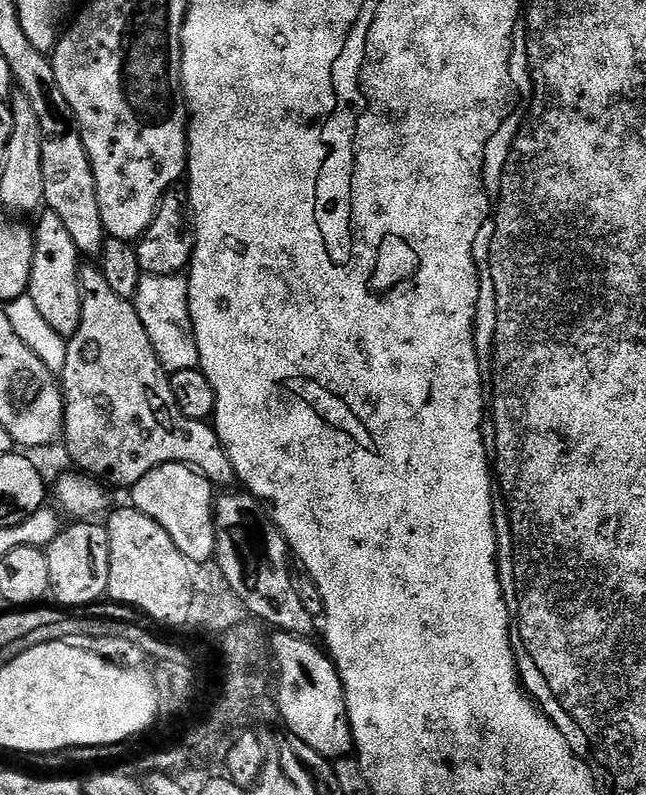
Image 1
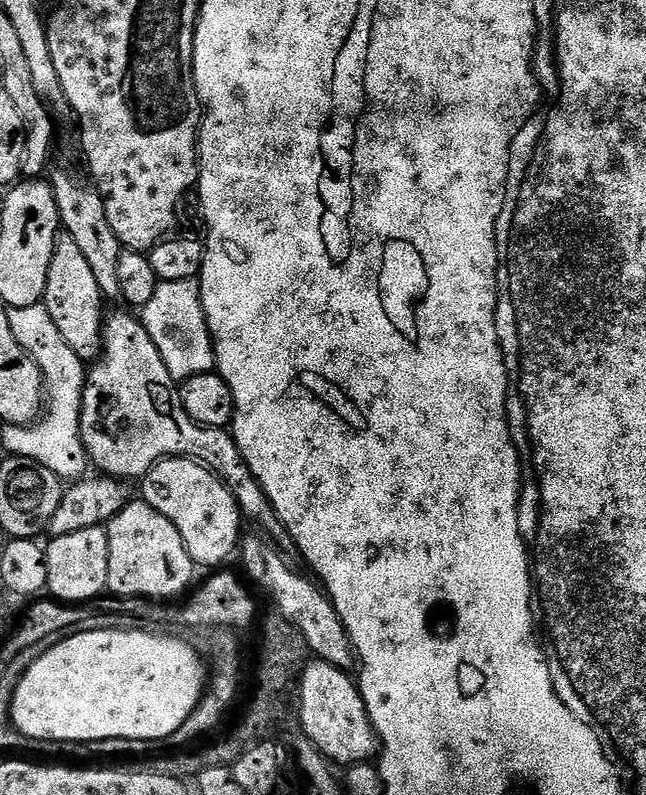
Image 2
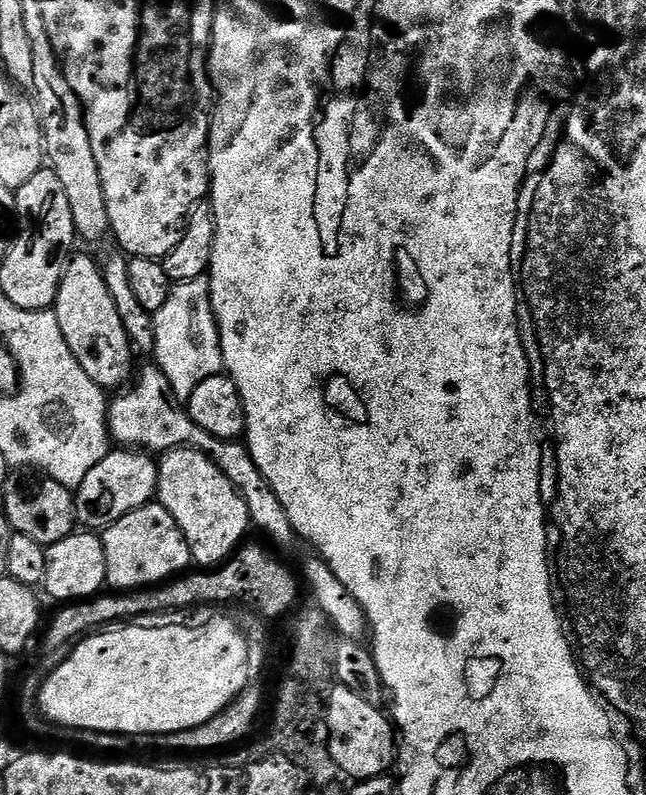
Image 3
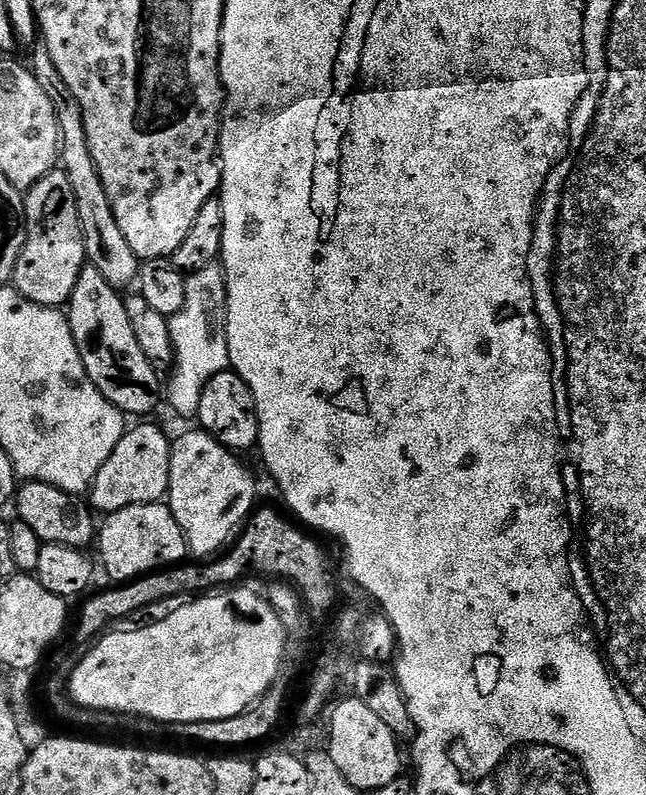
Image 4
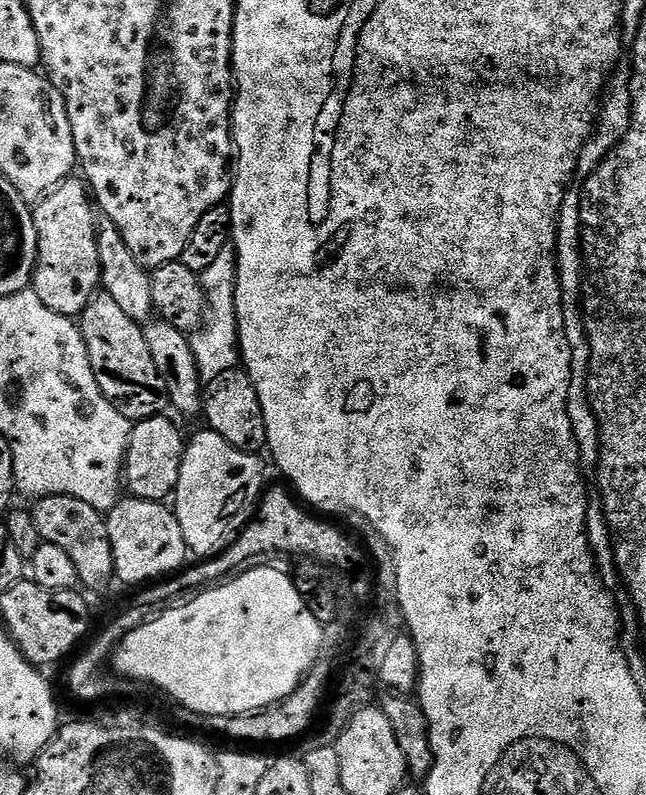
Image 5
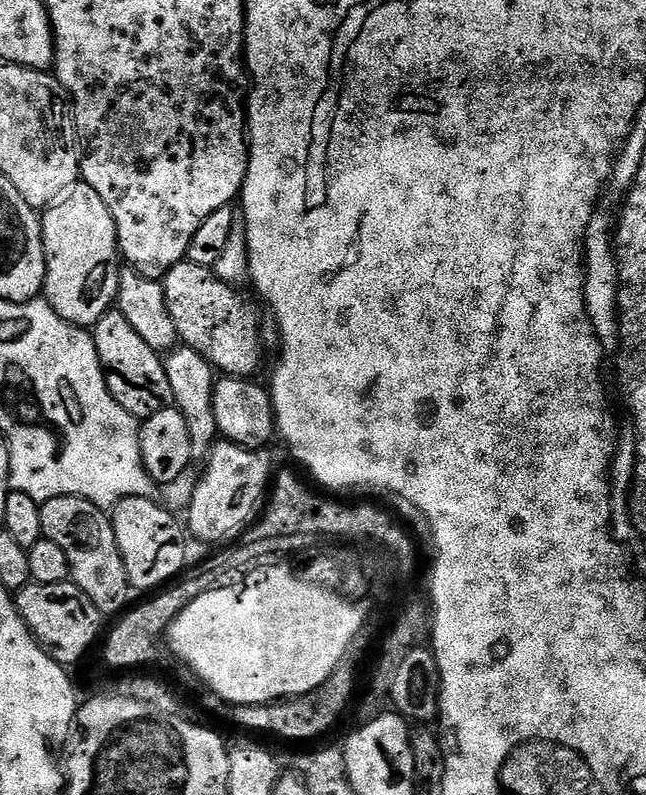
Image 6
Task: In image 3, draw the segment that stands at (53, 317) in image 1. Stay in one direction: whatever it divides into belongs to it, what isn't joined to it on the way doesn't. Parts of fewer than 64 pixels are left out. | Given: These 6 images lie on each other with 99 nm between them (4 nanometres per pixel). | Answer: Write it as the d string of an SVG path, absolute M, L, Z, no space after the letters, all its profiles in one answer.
M73 255L62 274L54 311L58 326L62 326L66 346L70 346L74 358L78 358L78 366L82 366L82 370L94 378L99 388L120 390L127 385L124 383L128 379L128 383L133 379L134 349L126 334L126 326L122 326L118 306L114 306L114 298L110 298L110 289L106 287L106 278L97 261L95 264L88 256Z

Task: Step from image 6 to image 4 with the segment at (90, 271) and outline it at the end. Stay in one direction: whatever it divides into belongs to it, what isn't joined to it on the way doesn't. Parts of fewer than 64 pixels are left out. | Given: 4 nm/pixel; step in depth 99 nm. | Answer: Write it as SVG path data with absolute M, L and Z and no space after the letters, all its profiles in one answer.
M54 170L46 174L46 178L38 181L34 187L27 189L23 201L26 242L22 246L18 266L12 275L11 287L38 306L63 309L74 294L74 286L78 286L78 278L86 267L82 226L78 218L78 206L74 206L74 190L70 190L70 178L66 178L63 170Z

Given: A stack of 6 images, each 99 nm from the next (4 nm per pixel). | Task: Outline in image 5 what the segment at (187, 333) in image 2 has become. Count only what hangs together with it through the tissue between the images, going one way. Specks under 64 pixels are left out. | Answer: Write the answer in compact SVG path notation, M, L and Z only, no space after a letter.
M228 247L218 254L218 259L209 268L199 273L204 288L206 319L202 327L191 333L192 353L198 362L201 381L207 382L226 374L241 363L240 335L236 325L236 249Z

